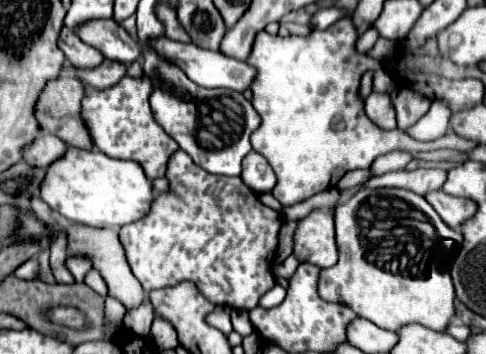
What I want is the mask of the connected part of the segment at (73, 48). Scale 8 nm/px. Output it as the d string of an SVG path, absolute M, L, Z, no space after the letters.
M63 27L61 35L59 35L59 49L65 53L67 61L75 67L81 69L91 69L97 67L103 61L103 55L93 49L91 45L85 45L75 33L71 33L71 29Z

